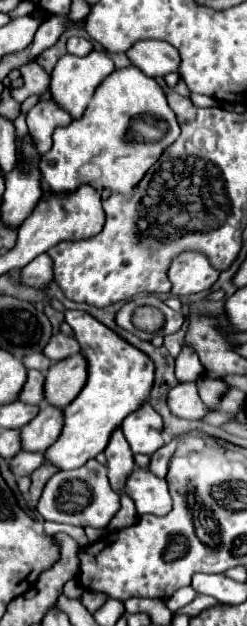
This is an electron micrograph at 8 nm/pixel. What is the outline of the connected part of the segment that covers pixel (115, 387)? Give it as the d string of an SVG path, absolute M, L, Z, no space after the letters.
M64 308L64 316L88 360L88 382L78 398L64 408L64 430L44 454L46 462L56 464L60 470L72 470L84 466L90 458L104 452L112 432L122 426L122 420L146 404L154 384L156 366L148 354L120 338L92 314Z

